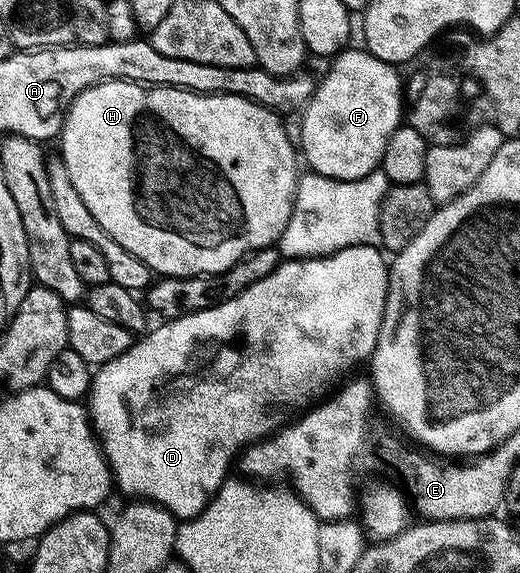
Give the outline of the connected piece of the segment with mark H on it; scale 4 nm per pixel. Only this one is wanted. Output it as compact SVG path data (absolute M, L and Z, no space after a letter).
M104 80L101 84L85 89L71 104L71 109L63 120L63 130L57 137L57 145L63 151L60 152L61 158L65 162L65 170L69 170L73 190L81 198L81 202L89 206L89 214L93 214L101 227L114 240L121 242L121 246L125 246L129 254L141 258L141 262L145 262L145 266L149 266L152 273L160 277L200 276L229 270L229 266L233 266L249 253L272 247L285 230L289 214L293 214L295 191L301 175L301 160L297 155L296 145L293 140L291 145L287 128L282 122L284 121L277 112L237 94L205 94L190 92L184 88L134 84L131 80Z

